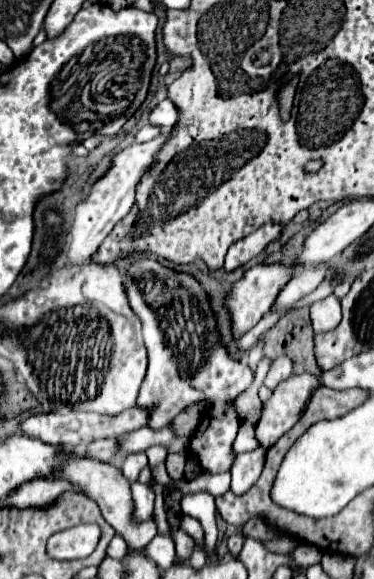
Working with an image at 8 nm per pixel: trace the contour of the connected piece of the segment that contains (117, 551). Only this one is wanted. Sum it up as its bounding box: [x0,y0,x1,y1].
[106,535,126,559]

